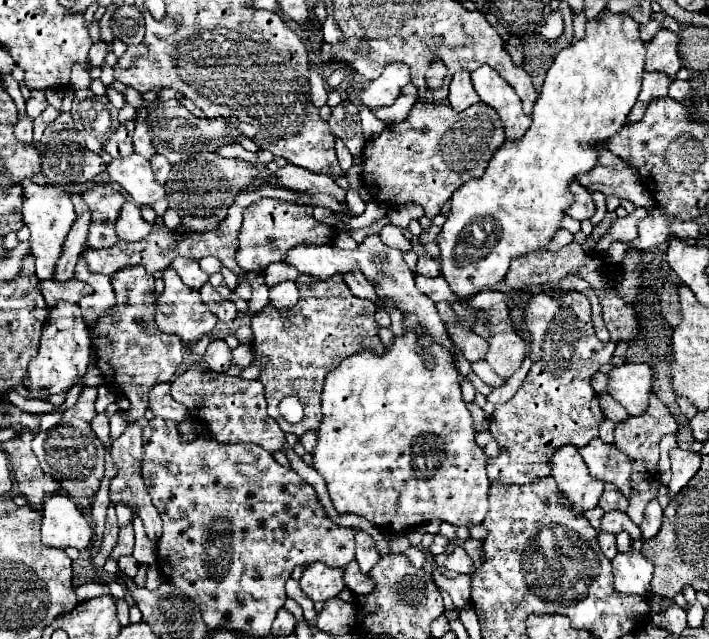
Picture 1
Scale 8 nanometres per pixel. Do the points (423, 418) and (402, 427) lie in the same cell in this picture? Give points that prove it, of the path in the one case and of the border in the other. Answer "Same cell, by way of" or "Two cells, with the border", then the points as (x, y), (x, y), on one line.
Same cell, by way of (412, 428)

